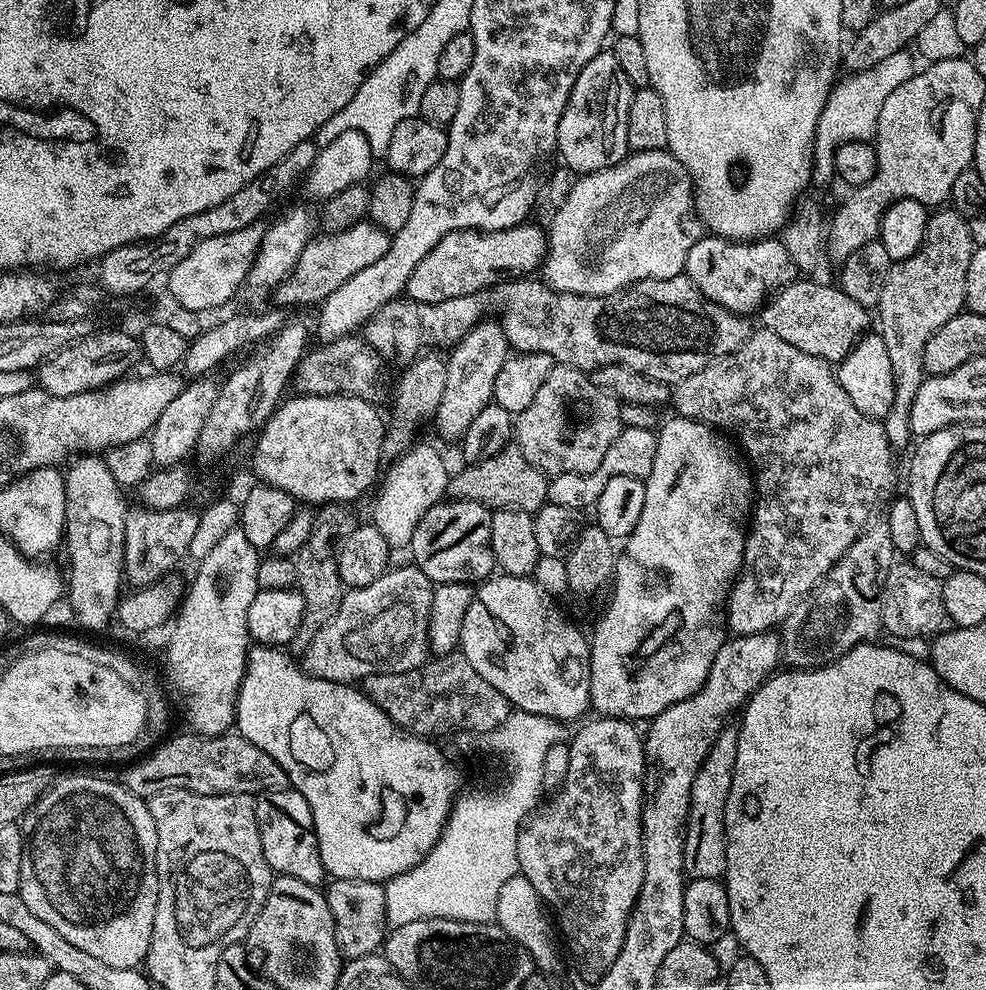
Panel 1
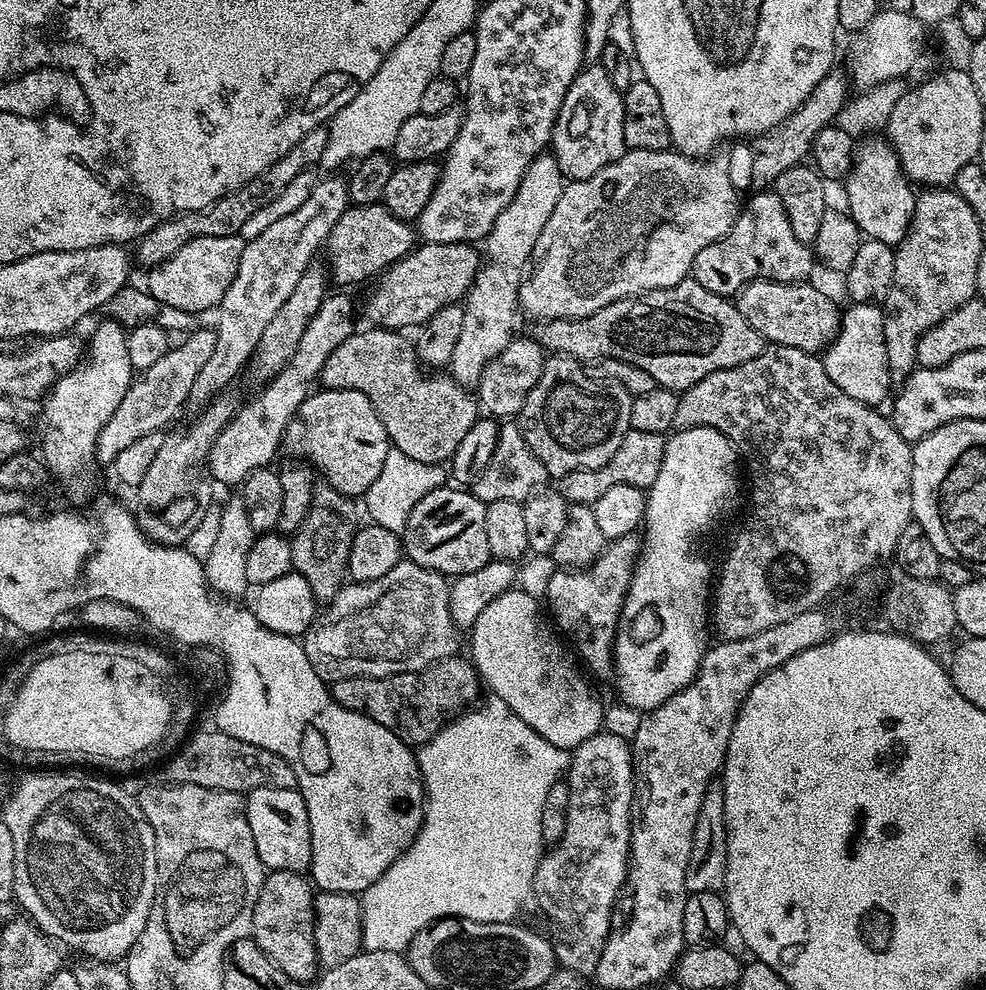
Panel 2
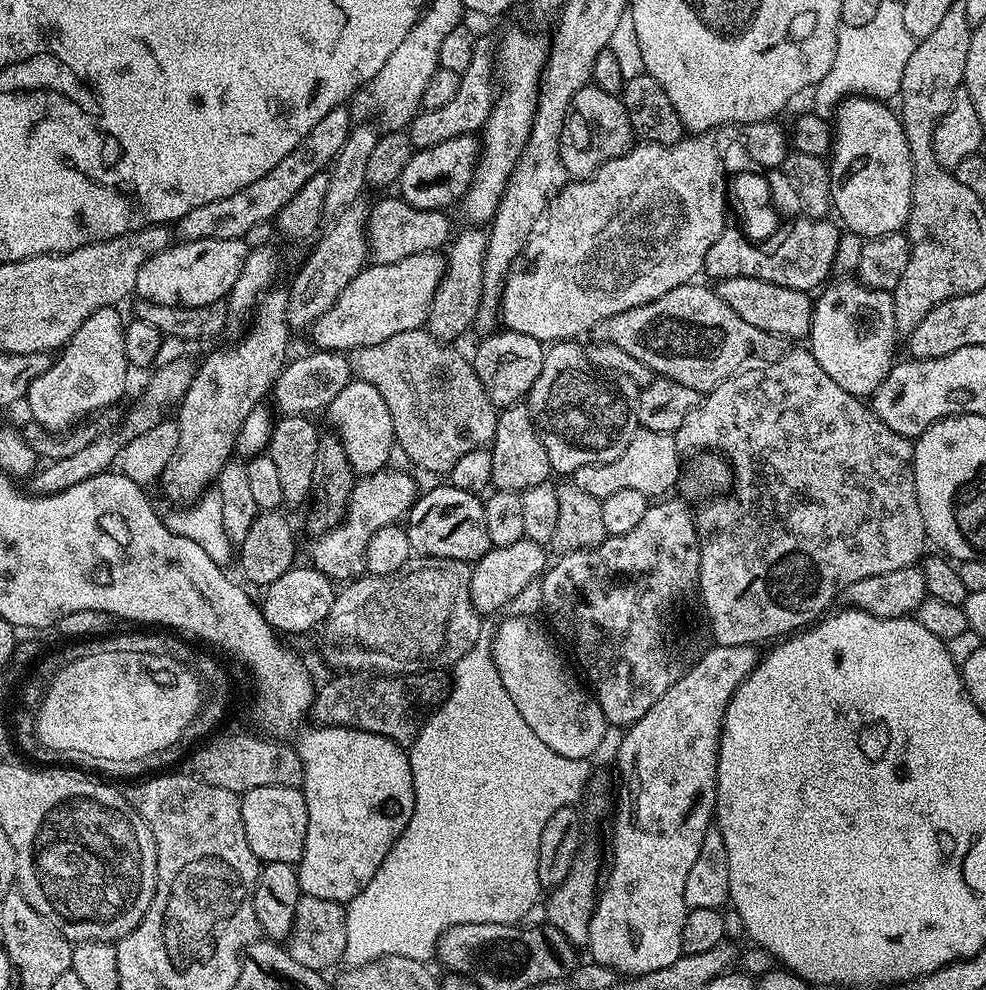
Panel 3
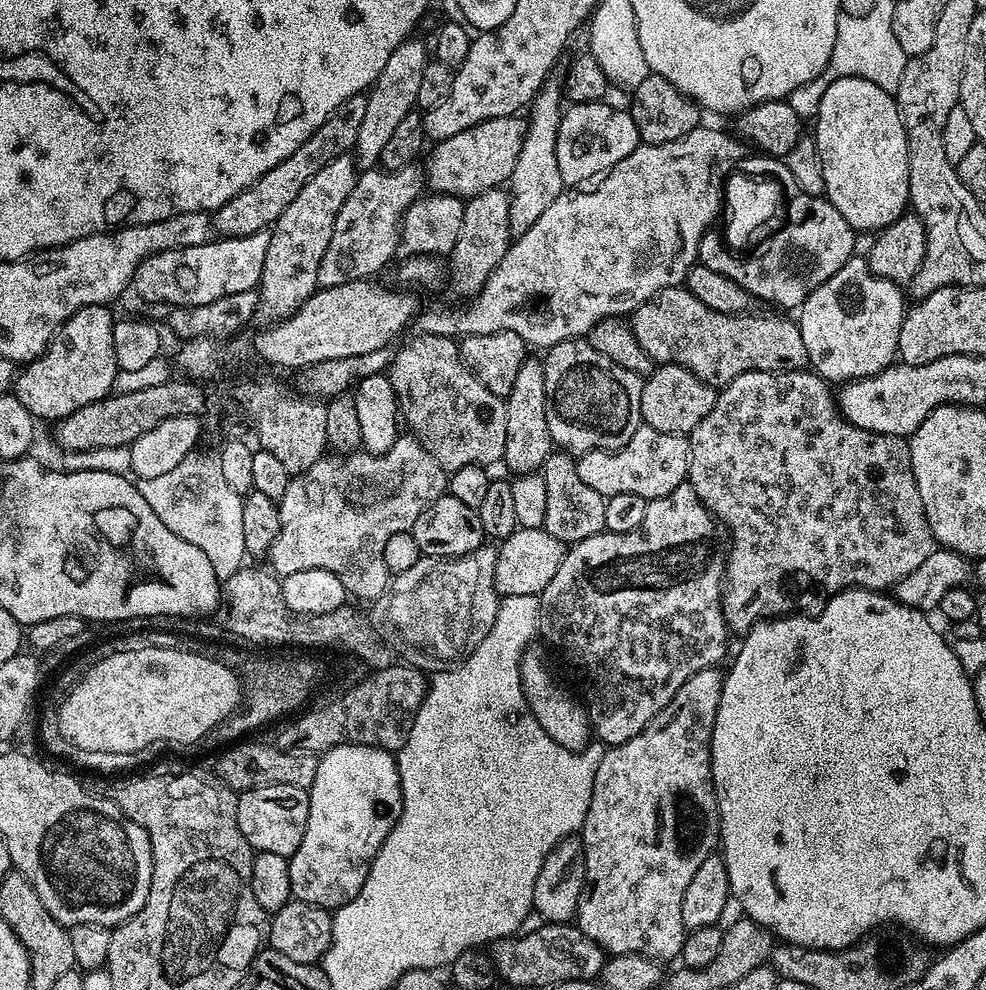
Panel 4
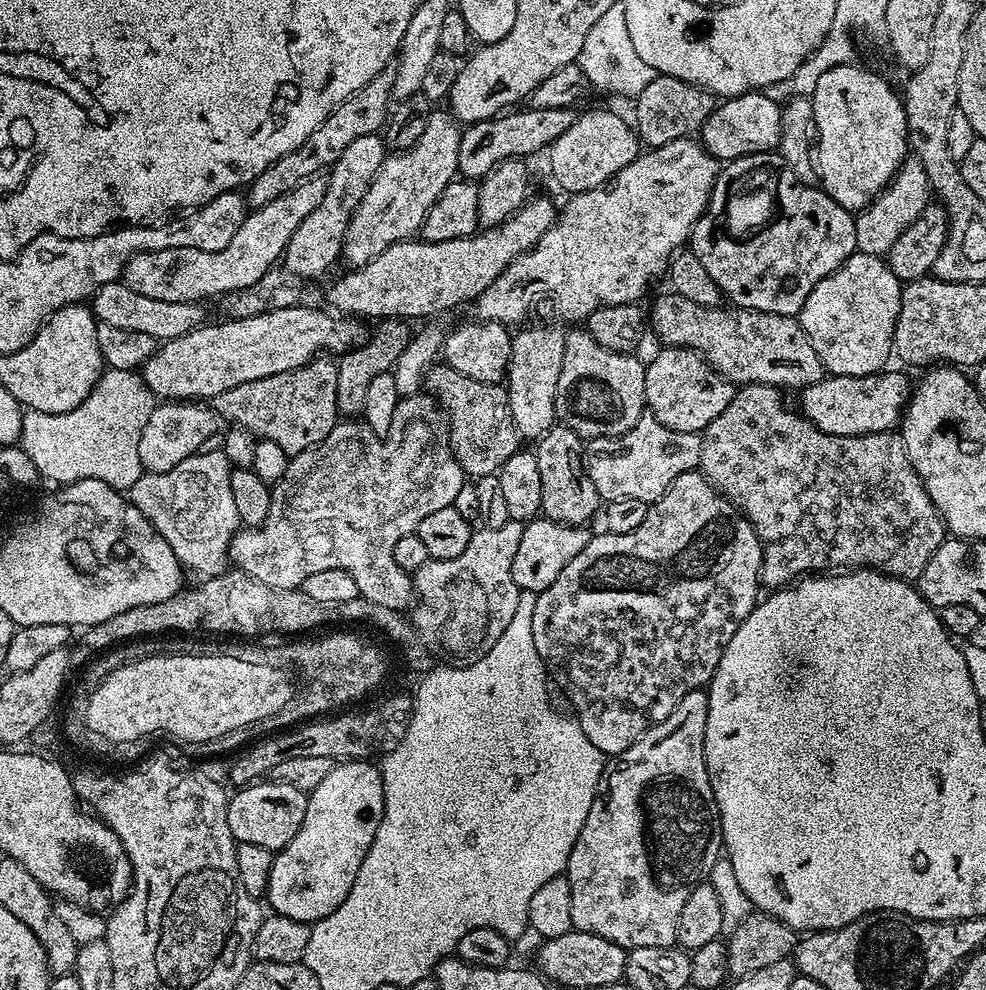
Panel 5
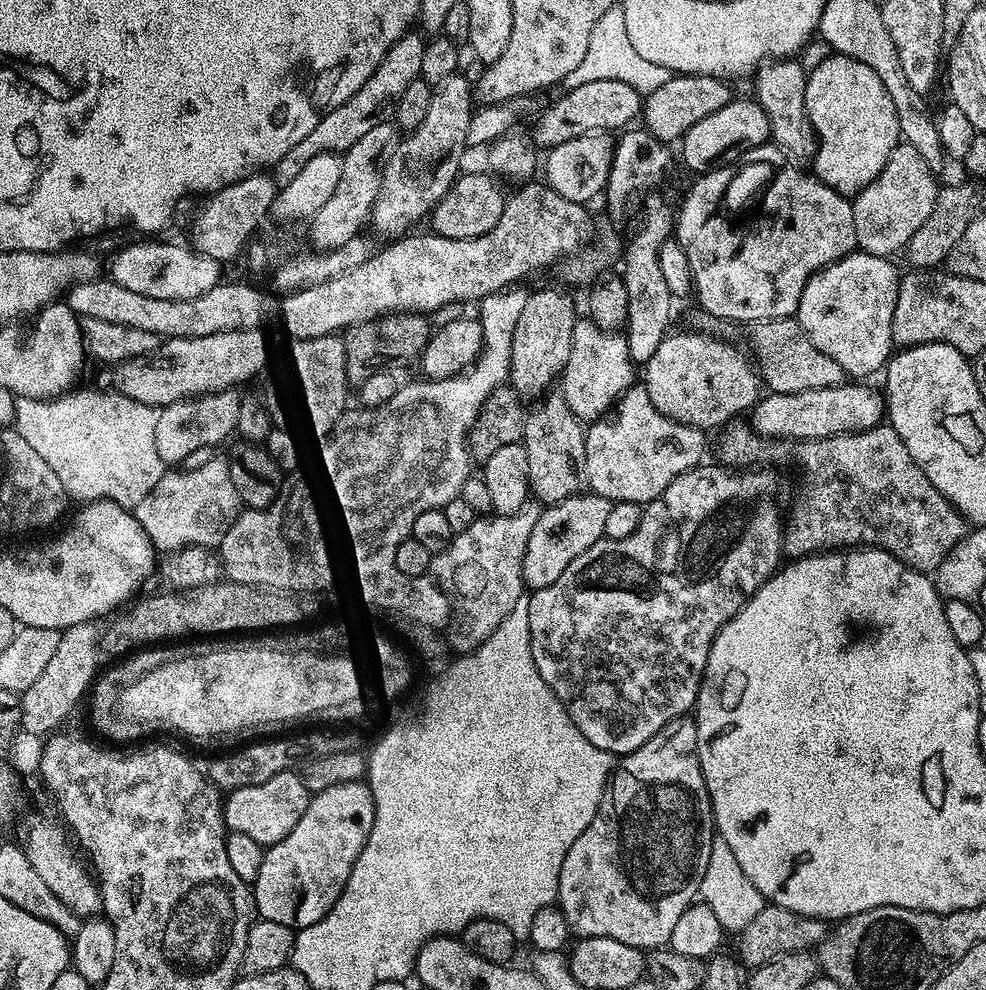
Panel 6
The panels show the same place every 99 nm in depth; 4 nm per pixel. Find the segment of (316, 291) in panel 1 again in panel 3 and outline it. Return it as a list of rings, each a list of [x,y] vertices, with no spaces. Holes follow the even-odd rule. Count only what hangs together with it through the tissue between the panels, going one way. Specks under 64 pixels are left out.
[[[388,194],[385,200],[371,205],[366,225],[368,247],[375,263],[389,264],[402,262],[402,258],[410,258],[414,254],[435,252],[449,243],[448,220],[443,211],[418,210],[401,200],[399,195]]]

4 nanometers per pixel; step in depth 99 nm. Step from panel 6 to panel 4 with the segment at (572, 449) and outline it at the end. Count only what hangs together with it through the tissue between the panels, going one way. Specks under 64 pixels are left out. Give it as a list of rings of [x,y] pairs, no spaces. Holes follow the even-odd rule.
[[[553,450],[539,470],[542,482],[546,482],[546,518],[544,529],[546,534],[554,534],[566,546],[571,546],[590,538],[594,534],[605,531],[606,506],[605,496],[598,490],[586,486],[578,475],[576,460],[563,450]]]

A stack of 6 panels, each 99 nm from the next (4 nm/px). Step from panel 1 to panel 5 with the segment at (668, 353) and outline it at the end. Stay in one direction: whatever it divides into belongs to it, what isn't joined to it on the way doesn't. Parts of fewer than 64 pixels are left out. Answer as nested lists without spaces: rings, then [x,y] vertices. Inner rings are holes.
[[[667,295],[653,302],[652,312],[650,308],[650,328],[656,331],[657,338],[661,340],[659,343],[674,348],[692,348],[707,360],[715,372],[731,380],[733,385],[770,384],[781,390],[800,390],[825,379],[824,364],[818,358],[814,346],[810,346],[810,338],[806,338],[797,317],[775,316],[773,312],[755,312],[735,306],[698,306],[698,302],[690,302],[690,298]]]

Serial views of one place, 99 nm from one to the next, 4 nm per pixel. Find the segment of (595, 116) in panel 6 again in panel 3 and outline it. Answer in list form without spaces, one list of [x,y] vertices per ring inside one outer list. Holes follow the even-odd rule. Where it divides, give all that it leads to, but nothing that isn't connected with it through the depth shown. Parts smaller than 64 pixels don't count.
[[[469,134],[450,138],[450,142],[442,142],[433,148],[422,148],[413,151],[410,162],[406,162],[406,170],[402,170],[398,195],[410,206],[418,210],[448,210],[451,204],[459,205],[476,173],[476,162],[480,158],[481,141]]]

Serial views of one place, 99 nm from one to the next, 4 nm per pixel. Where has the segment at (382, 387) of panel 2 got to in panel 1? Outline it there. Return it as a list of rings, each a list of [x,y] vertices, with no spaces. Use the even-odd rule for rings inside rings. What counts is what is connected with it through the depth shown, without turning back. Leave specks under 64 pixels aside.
[[[359,335],[321,343],[305,351],[296,365],[294,388],[305,396],[357,396],[369,402],[379,401],[382,358]]]

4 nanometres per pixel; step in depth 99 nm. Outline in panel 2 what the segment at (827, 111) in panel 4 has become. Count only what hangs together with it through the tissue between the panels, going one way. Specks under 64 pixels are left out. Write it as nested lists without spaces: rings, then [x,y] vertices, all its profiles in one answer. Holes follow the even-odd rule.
[[[876,138],[865,139],[865,144],[857,147],[852,169],[843,181],[842,187],[848,195],[846,211],[867,239],[898,246],[904,241],[912,221],[917,193],[904,175],[898,154],[887,139],[872,139]]]

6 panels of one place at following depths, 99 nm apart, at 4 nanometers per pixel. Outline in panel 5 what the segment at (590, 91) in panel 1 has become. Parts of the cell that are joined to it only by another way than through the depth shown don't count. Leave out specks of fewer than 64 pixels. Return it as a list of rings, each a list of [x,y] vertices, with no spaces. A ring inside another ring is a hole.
[[[596,108],[593,112],[584,112],[575,117],[570,130],[562,134],[547,149],[548,164],[552,167],[552,176],[556,179],[556,184],[560,188],[565,188],[565,193],[575,194],[585,192],[591,188],[600,188],[605,184],[615,172],[622,170],[631,160],[638,155],[638,136],[633,125],[628,124],[616,112],[607,112],[604,108]]]

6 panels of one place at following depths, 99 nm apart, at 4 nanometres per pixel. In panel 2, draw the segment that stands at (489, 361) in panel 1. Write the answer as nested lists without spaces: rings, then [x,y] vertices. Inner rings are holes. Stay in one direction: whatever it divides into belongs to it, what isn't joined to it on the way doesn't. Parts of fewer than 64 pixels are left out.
[[[550,154],[537,156],[523,175],[514,198],[498,214],[494,226],[485,236],[484,261],[463,301],[461,336],[454,346],[448,367],[449,373],[464,387],[474,388],[481,380],[486,362],[501,353],[514,338],[513,330],[520,301],[518,290],[524,280],[524,273],[527,272],[538,236],[542,234],[543,227],[554,212],[563,185],[564,177],[555,157]]]

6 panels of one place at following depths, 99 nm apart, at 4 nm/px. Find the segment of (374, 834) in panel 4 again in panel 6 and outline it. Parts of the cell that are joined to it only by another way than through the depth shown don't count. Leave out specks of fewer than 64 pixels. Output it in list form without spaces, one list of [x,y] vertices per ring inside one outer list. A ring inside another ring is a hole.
[[[351,780],[315,793],[309,799],[306,814],[298,818],[298,826],[294,826],[282,842],[265,851],[258,878],[251,881],[252,898],[256,901],[259,919],[282,922],[282,926],[293,930],[314,926],[314,922],[322,919],[334,902],[338,902],[350,878],[350,870],[354,870],[354,862],[358,862],[358,854],[362,854],[362,846],[366,846],[370,826],[374,826],[374,798],[367,783]]]

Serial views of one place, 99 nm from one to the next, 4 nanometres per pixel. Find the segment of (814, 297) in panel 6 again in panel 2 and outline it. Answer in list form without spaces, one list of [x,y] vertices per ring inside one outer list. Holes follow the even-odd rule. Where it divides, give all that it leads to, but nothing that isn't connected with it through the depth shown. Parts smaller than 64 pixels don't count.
[[[852,304],[848,309],[845,307],[840,318],[840,331],[822,352],[824,369],[826,374],[830,374],[830,382],[834,382],[838,390],[850,394],[850,398],[873,406],[880,406],[884,399],[887,401],[888,388],[893,387],[886,362],[885,315],[880,304]]]

